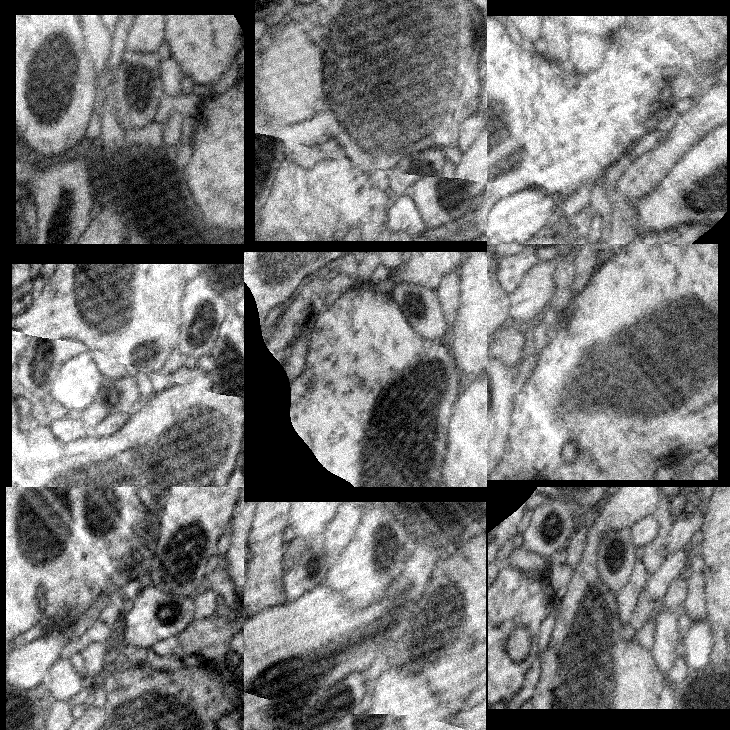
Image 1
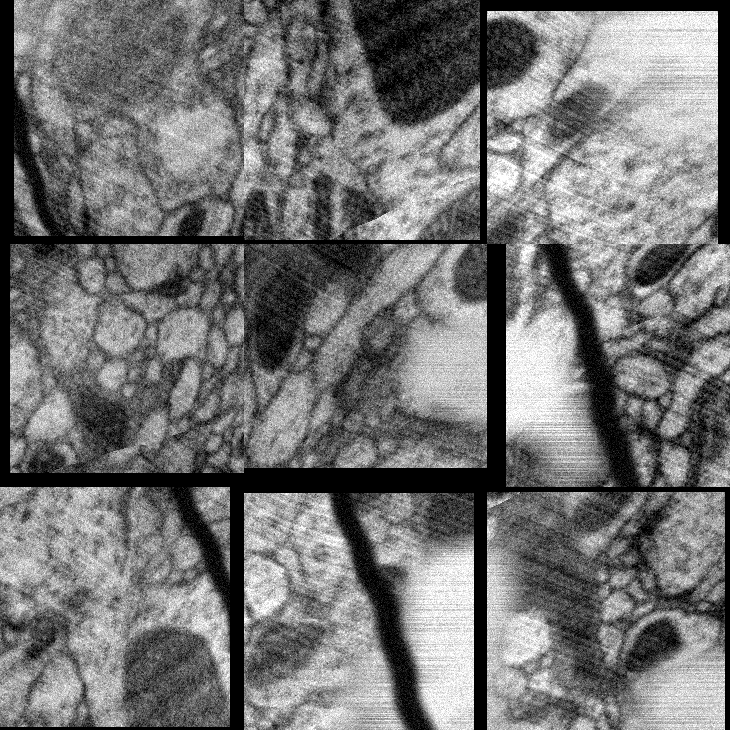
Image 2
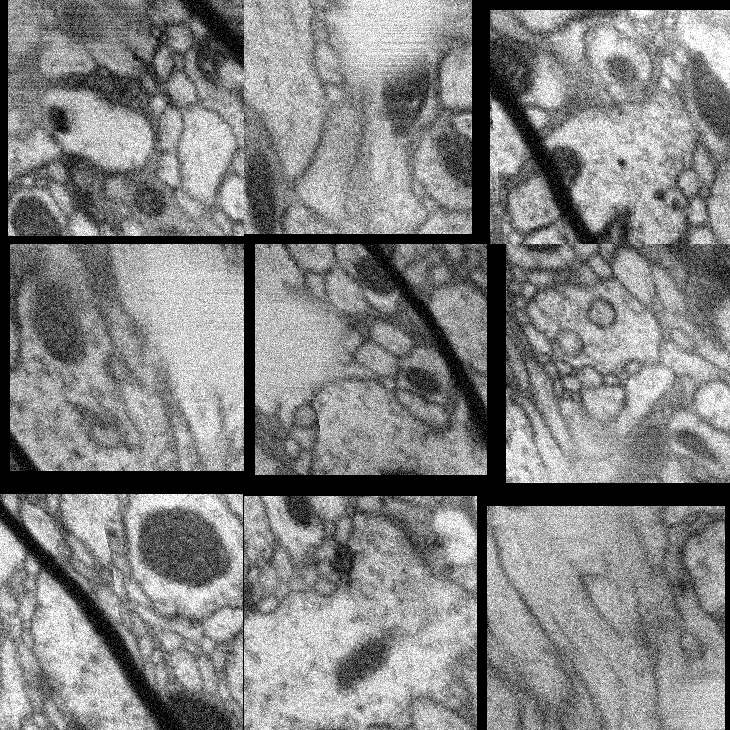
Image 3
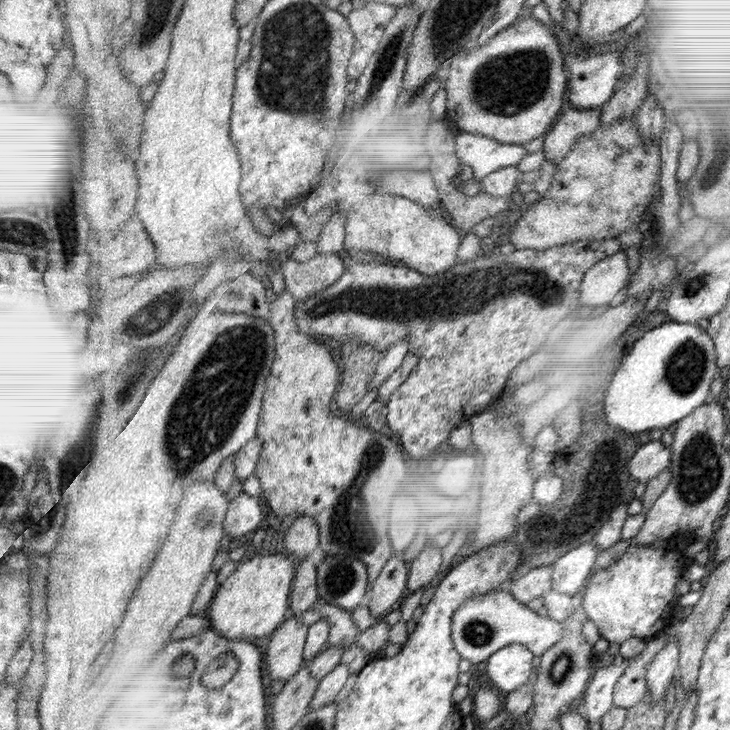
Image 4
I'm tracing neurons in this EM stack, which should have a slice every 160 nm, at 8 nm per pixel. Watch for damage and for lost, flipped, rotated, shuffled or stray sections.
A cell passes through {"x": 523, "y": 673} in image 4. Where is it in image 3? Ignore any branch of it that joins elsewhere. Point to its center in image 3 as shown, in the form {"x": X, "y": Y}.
{"x": 715, "y": 403}

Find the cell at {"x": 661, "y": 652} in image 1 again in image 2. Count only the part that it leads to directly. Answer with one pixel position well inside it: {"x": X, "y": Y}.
{"x": 187, "y": 333}

